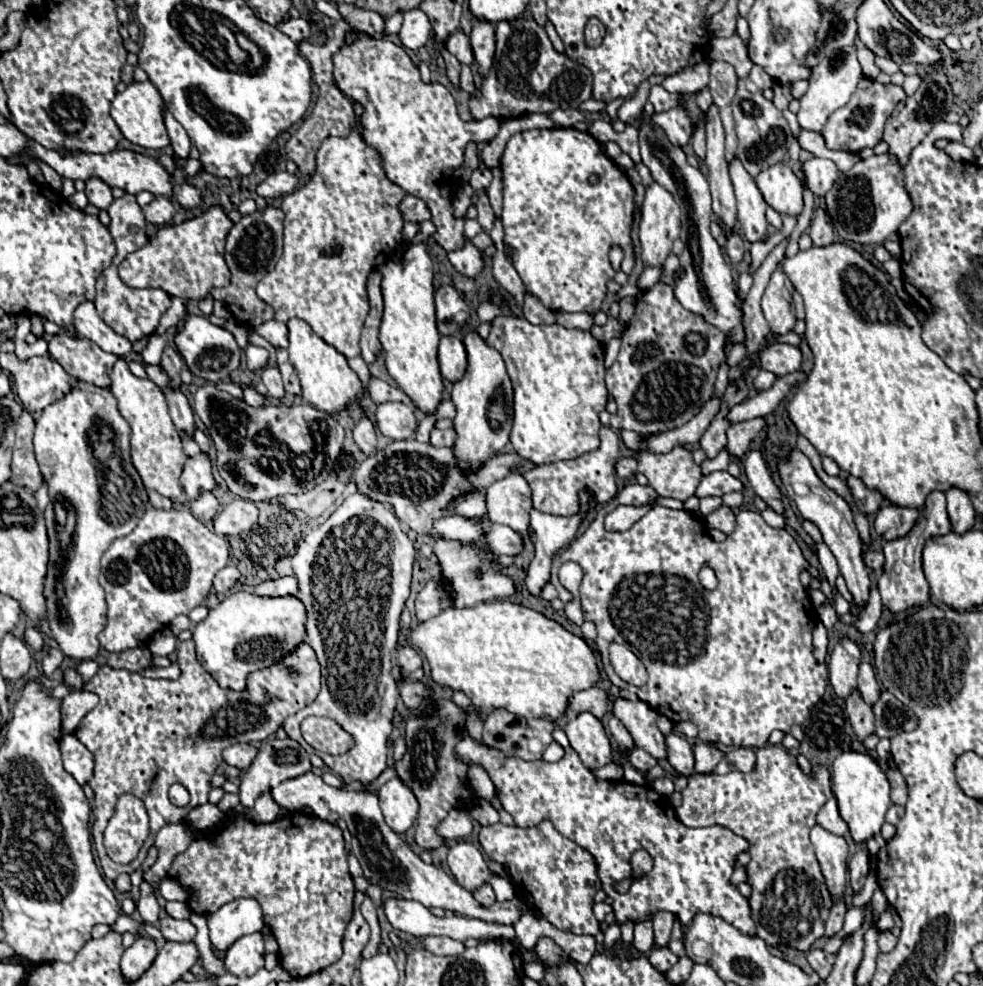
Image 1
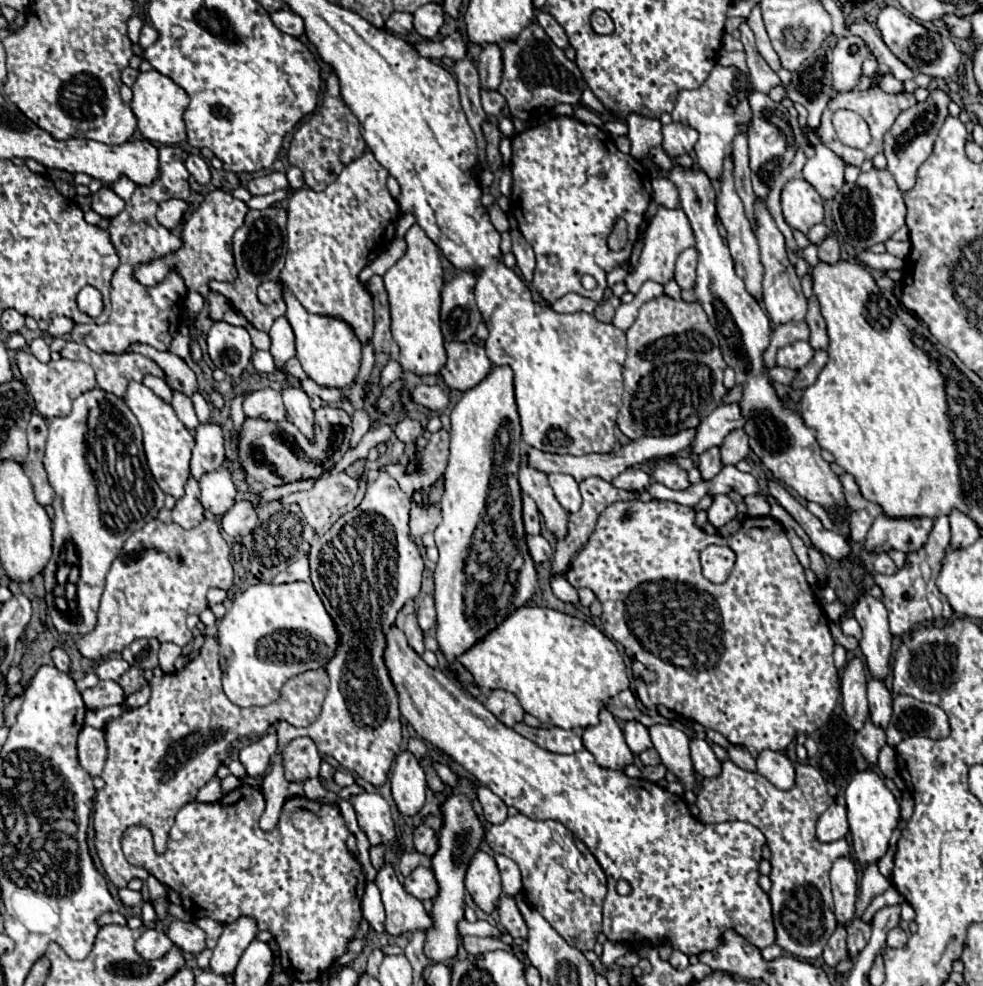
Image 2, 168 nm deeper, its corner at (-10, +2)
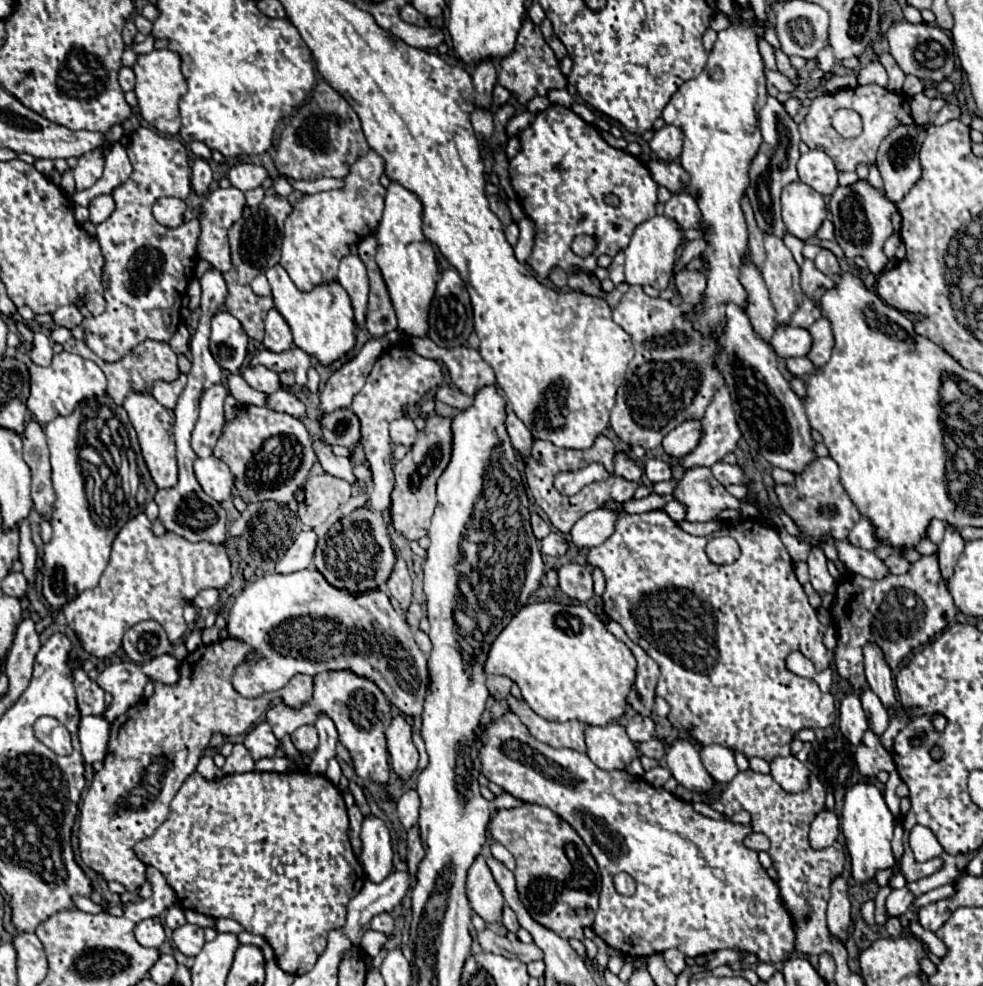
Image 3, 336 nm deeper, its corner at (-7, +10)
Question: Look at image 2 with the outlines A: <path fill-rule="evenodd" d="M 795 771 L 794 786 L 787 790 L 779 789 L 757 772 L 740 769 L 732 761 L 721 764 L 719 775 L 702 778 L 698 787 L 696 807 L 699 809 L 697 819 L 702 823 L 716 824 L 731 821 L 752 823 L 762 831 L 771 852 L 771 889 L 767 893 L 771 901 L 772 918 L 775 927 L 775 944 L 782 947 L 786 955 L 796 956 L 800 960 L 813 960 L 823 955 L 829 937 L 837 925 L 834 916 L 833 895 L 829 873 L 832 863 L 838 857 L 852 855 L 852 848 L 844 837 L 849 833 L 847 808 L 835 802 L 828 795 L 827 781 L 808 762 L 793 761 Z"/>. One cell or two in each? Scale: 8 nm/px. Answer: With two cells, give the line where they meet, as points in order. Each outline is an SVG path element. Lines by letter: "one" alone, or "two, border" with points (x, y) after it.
A: two, border (835, 802), (832, 802), (817, 819), (815, 835), (822, 842), (843, 838)

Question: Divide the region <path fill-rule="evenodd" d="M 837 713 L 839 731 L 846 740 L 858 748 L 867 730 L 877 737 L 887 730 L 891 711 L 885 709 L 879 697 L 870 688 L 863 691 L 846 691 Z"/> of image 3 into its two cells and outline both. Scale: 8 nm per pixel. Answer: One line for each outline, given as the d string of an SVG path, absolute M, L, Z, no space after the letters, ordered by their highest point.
M865 688L859 692L862 708L869 723L869 730L873 731L877 737L887 730L889 726L891 711L885 709L879 697L870 688Z
M852 691L845 693L837 713L837 724L846 740L858 748L864 734L869 730L869 723L862 708L860 694Z

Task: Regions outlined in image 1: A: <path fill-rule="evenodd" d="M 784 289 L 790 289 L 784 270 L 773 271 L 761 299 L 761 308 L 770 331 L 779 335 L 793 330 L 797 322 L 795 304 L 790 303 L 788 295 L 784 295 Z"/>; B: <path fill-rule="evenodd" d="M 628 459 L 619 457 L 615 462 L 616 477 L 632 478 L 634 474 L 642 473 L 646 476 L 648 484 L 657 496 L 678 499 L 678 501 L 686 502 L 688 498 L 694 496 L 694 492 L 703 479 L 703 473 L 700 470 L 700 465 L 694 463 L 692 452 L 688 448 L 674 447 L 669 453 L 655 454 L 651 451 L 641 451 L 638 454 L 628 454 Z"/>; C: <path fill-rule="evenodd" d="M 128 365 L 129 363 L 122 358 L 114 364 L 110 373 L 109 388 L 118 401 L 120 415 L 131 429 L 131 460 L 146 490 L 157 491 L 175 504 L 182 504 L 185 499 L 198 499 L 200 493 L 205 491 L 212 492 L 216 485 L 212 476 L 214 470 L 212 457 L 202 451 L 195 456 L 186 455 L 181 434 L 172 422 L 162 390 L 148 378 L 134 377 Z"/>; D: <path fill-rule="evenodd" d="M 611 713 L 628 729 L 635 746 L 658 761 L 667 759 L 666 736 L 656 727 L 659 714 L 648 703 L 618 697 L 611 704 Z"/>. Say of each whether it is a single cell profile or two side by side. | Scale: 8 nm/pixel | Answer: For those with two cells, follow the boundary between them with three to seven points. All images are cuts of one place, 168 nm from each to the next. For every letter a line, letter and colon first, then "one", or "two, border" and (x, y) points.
A: one
B: one
C: two, border (187, 456), (182, 464), (179, 477), (179, 483), (186, 498)
D: one

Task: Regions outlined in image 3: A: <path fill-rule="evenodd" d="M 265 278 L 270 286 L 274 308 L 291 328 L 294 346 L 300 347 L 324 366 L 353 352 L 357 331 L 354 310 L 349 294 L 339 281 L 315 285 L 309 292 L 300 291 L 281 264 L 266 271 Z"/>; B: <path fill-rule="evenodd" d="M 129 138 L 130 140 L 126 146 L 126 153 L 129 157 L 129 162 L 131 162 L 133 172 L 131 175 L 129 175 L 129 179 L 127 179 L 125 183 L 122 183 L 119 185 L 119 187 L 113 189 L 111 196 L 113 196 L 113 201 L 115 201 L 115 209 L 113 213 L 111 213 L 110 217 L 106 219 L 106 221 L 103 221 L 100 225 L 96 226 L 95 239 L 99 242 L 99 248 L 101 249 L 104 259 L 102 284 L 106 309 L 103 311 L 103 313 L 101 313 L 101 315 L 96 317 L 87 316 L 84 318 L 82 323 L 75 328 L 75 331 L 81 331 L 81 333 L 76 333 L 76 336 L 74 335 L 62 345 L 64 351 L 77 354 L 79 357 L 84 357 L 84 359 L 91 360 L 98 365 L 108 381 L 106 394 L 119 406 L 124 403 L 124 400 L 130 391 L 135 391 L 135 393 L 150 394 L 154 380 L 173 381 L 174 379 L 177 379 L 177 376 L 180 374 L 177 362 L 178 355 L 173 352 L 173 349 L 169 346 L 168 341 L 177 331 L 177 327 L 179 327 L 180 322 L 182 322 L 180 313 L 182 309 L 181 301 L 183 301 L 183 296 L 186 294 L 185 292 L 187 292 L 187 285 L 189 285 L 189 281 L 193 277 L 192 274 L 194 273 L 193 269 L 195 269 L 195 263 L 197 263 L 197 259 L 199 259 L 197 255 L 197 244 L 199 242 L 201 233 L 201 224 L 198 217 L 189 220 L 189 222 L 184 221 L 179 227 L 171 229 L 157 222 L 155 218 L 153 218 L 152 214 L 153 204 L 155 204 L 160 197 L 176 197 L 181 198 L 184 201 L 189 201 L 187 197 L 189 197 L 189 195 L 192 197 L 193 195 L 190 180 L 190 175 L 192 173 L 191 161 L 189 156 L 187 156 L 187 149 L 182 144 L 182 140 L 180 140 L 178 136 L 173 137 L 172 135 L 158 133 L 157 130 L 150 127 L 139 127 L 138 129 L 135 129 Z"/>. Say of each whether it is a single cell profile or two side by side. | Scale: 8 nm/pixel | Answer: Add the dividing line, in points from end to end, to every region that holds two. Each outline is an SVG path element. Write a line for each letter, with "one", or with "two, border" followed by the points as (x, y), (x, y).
A: one
B: two, border (76, 335), (98, 356), (108, 362), (121, 359), (145, 339), (167, 342)

